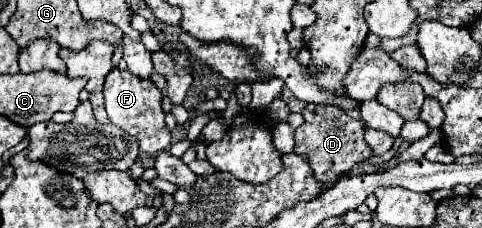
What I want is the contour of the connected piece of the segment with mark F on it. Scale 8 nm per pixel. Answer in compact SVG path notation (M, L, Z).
M114 69L108 73L104 83L104 107L114 125L124 129L128 135L136 137L140 143L140 151L148 155L156 155L170 145L170 131L164 123L164 111L160 107L160 91L152 81L142 81L130 71Z

